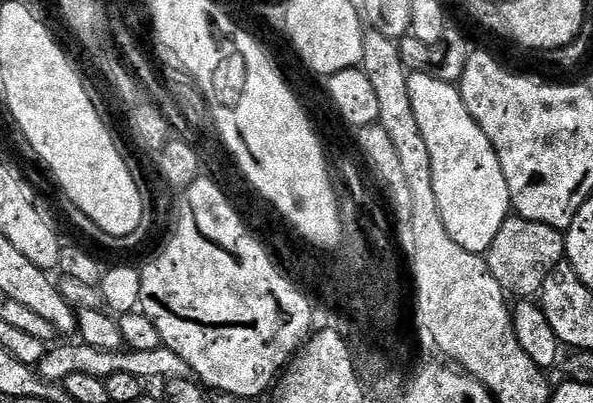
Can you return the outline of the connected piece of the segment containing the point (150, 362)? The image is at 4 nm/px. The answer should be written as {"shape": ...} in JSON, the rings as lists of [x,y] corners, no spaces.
{"shape":[[[84,343],[77,345],[61,345],[53,350],[46,350],[37,366],[37,372],[47,381],[60,382],[69,375],[95,375],[105,380],[119,372],[135,376],[140,381],[147,379],[160,379],[166,381],[169,378],[187,378],[192,376],[192,371],[179,355],[167,346],[160,345],[151,351],[132,351],[120,349],[118,351],[107,351],[89,346]]]}

